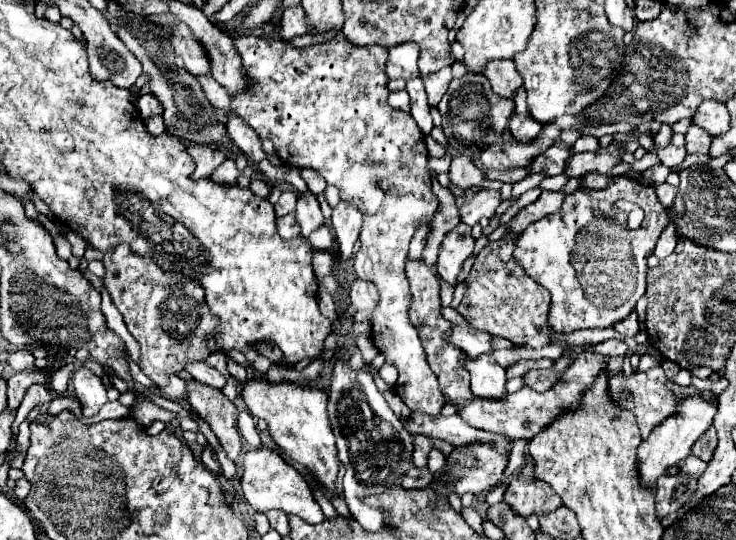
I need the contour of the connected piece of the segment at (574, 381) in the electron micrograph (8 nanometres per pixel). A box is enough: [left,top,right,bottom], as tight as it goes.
[458,352,608,440]

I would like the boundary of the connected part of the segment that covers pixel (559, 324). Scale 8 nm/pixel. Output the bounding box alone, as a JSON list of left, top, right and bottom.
[512,176,670,334]

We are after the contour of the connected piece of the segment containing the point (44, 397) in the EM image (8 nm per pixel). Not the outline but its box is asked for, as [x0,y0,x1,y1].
[11,384,52,437]

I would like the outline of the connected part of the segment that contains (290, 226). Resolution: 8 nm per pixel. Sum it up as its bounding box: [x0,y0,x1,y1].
[278,212,300,240]

